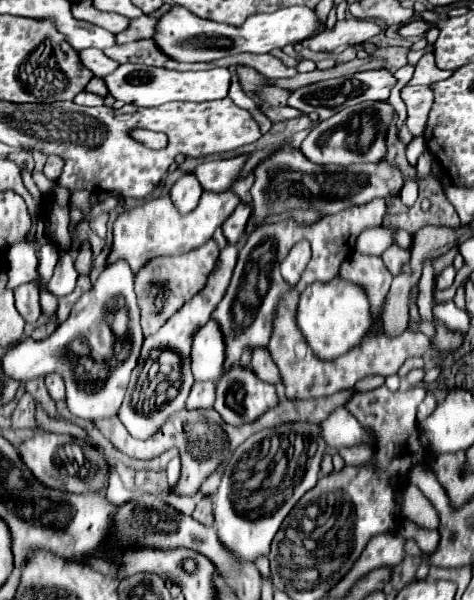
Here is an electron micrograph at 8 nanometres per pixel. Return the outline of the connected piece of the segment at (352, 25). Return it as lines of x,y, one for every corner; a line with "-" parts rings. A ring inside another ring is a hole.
344,19
344,21
336,21
336,25
332,29
324,29
322,33
310,37
308,41
302,41
302,45
312,51
340,55
346,47
364,43
370,37
374,37
378,31
380,31
380,27
374,21

